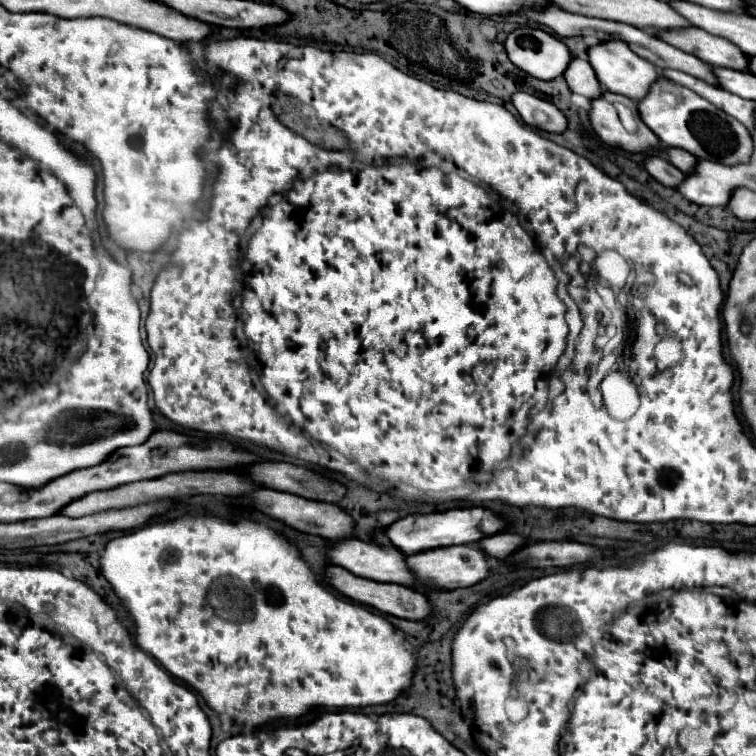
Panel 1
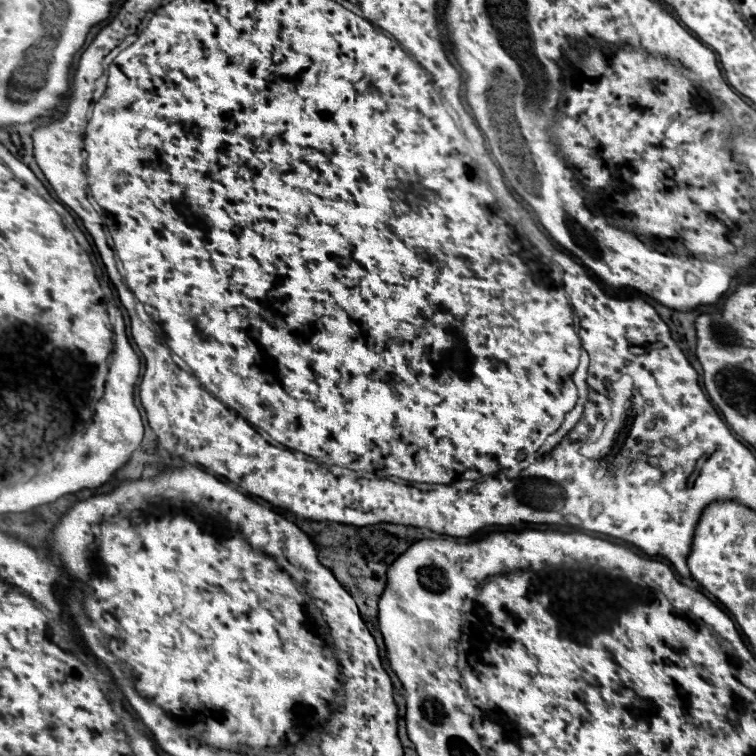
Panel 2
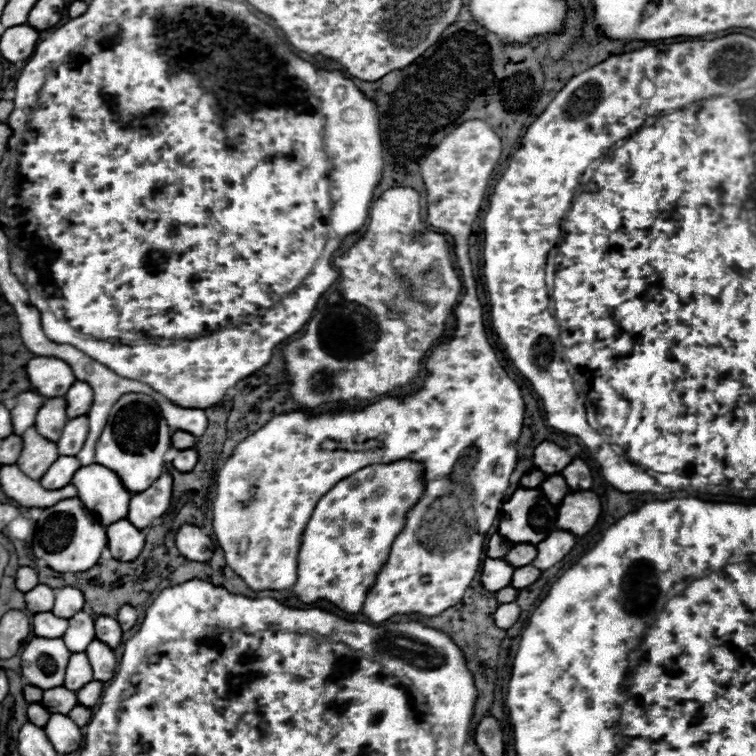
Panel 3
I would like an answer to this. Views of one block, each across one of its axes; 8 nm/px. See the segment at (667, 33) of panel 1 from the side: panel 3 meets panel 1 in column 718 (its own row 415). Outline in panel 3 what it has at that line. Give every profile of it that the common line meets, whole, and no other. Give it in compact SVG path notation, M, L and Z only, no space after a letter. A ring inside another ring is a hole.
M46 398L44 408L40 408L34 426L40 432L40 436L44 436L46 440L58 442L66 422L68 422L66 400L64 398L52 398L52 400Z

